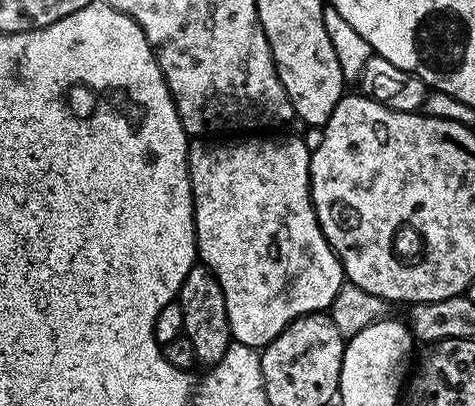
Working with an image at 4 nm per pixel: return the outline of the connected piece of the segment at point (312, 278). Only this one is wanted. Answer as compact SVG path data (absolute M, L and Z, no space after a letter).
M298 136L289 139L268 139L272 137L232 137L227 141L196 141L188 149L188 176L192 186L192 214L196 216L196 250L203 266L211 271L220 282L222 293L226 297L226 313L230 321L233 340L239 346L263 349L275 341L295 319L305 315L324 313L329 310L340 286L346 282L340 259L326 241L322 229L316 220L316 210L312 204L312 184L308 181L310 173L310 147Z

